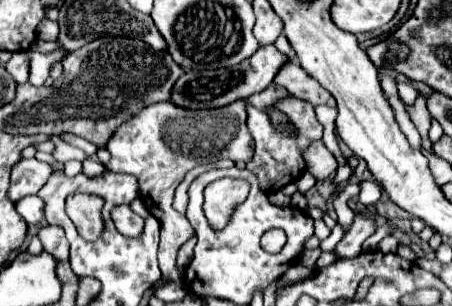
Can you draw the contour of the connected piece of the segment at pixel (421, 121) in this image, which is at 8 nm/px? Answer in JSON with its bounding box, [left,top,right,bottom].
[408,95,434,153]

